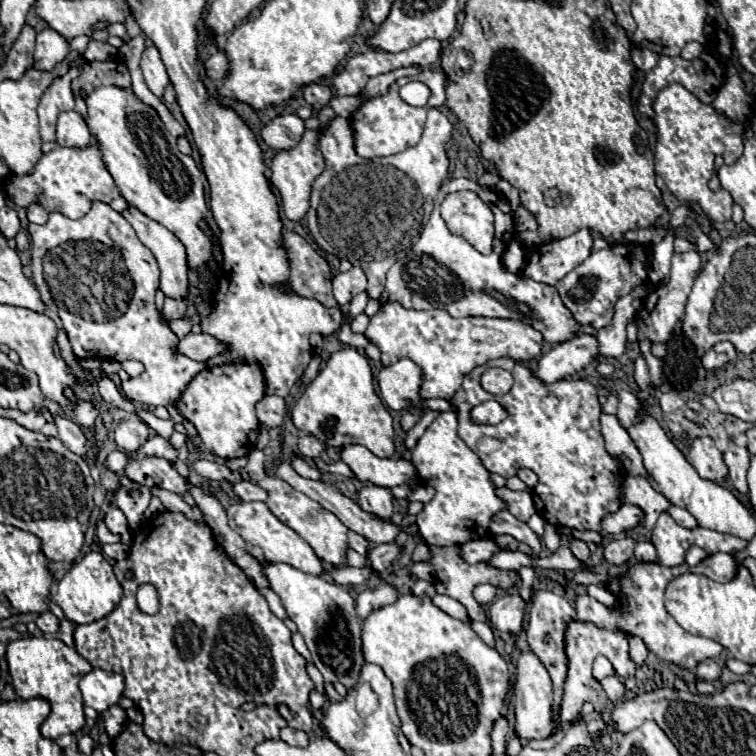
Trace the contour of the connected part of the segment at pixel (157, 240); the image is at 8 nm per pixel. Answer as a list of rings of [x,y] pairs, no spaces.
[[[134,206],[124,212],[140,242],[152,250],[160,266],[160,290],[166,296],[182,298],[188,292],[188,258],[180,240],[162,224],[150,220]]]

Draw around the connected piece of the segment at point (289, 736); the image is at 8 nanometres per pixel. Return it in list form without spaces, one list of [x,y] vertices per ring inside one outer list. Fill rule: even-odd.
[[[284,726],[284,728],[280,730],[280,738],[282,738],[284,742],[288,742],[290,746],[306,746],[306,744],[308,744],[306,732],[296,730],[296,728],[290,728],[290,726]]]

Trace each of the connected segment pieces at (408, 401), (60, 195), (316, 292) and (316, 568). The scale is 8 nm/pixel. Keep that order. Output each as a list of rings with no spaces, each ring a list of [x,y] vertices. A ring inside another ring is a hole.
[[[400,358],[390,366],[382,366],[376,382],[382,400],[392,410],[420,406],[422,402],[418,396],[422,384],[422,370],[408,358]]]
[[[90,144],[84,150],[58,146],[56,150],[44,154],[36,162],[32,172],[24,176],[10,174],[4,180],[4,190],[8,200],[18,208],[28,208],[30,204],[38,202],[44,206],[46,212],[60,212],[68,218],[82,218],[88,212],[88,204],[92,204],[94,200],[110,204],[114,198],[120,196],[112,176],[108,174],[102,162],[102,156],[96,144]]]
[[[282,230],[282,246],[288,252],[290,276],[286,288],[302,298],[314,298],[326,308],[336,308],[328,262],[296,232]]]
[[[238,502],[228,508],[228,524],[242,540],[250,546],[260,546],[264,550],[266,562],[286,562],[308,574],[322,574],[322,562],[314,550],[284,522],[280,522],[264,502]]]

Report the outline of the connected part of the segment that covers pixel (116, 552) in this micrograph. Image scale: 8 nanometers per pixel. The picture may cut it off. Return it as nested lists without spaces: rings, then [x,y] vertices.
[[[122,543],[105,544],[102,546],[102,552],[105,556],[116,561],[122,560],[127,556],[128,546]]]

